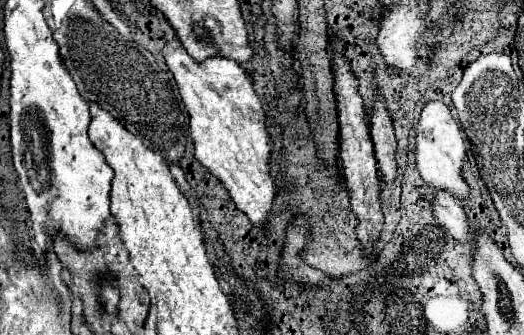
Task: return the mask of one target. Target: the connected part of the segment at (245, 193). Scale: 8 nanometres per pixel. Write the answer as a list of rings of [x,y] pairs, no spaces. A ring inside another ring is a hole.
[[[173,36],[171,40],[165,40],[163,56],[165,56],[167,68],[175,76],[183,104],[185,104],[189,118],[191,118],[189,130],[191,130],[191,138],[195,144],[195,158],[227,188],[235,206],[239,210],[243,210],[255,226],[263,226],[277,190],[275,190],[273,178],[269,174],[271,146],[269,146],[269,134],[265,130],[265,112],[261,108],[261,100],[257,98],[247,72],[237,62],[233,62],[231,58],[213,56],[213,58],[207,58],[203,62],[193,60],[177,36]]]

